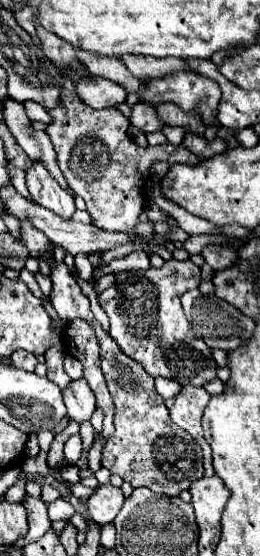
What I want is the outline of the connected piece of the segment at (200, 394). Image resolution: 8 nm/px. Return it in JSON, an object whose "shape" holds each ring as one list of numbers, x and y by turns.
{"shape":[[183,386,181,392,175,396,175,404,171,408,171,418,177,426,187,430,203,448,203,466,205,466,205,476,213,476,213,456,207,440,203,438,203,428,201,428,201,416,203,408,209,402,209,394,201,386]]}

